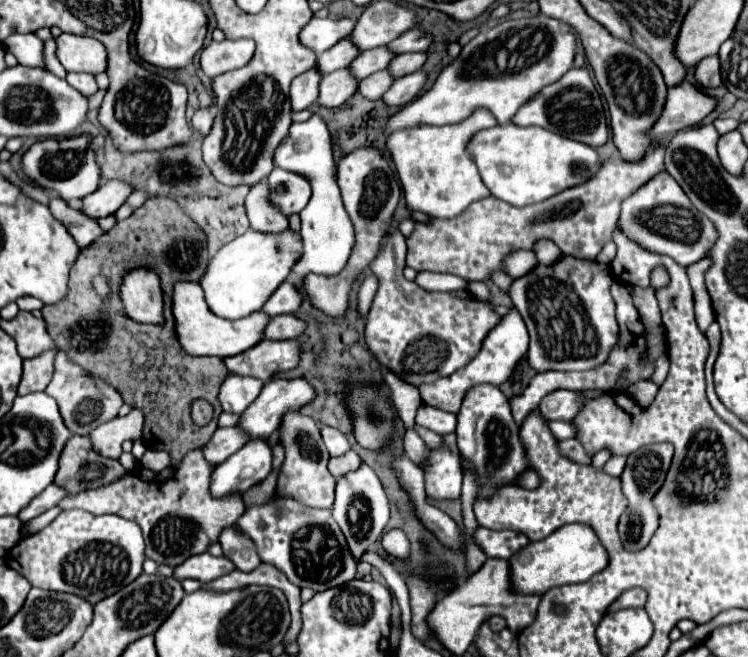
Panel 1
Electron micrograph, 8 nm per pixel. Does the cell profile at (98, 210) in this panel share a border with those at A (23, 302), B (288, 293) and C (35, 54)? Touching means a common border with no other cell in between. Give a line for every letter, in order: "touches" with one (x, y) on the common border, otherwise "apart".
A: apart
B: apart
C: apart

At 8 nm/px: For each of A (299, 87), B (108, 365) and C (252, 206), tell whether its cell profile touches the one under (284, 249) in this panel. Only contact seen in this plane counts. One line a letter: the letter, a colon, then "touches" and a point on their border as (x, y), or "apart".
A: apart
B: touches (205, 270)
C: touches (268, 232)

